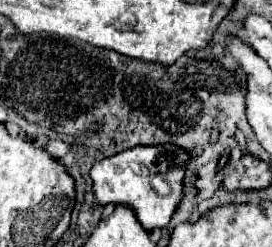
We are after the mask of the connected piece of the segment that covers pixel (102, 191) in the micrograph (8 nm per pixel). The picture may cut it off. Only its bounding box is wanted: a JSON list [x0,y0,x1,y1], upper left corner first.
[90,145,188,231]

